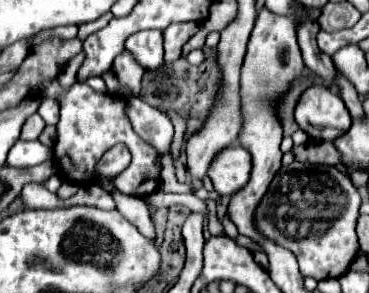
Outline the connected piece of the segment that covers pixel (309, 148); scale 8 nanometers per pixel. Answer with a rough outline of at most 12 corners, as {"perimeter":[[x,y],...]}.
{"perimeter":[[308,140],[294,146],[296,160],[308,164],[342,164],[328,142]]}

